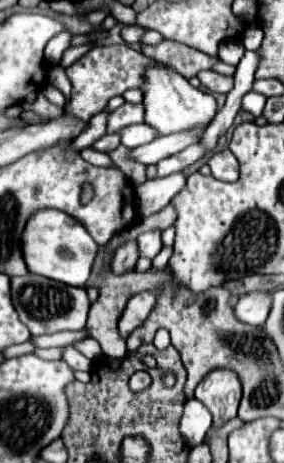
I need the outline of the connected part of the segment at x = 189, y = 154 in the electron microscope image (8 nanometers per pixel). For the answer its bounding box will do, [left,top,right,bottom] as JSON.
[156,143,204,177]

